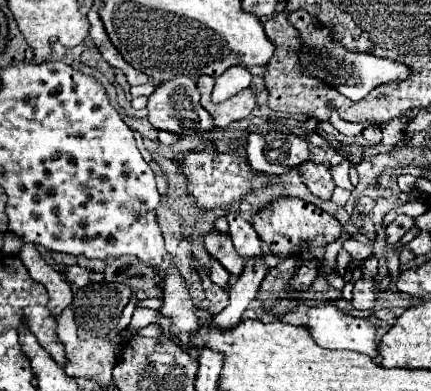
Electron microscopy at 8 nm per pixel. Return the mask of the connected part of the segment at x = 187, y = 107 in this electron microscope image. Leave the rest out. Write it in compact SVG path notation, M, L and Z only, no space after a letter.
M184 75L162 81L148 99L148 121L160 131L170 131L176 135L206 133L208 125L210 125L210 117L200 105L200 93L198 93L196 81L192 77L184 77Z

